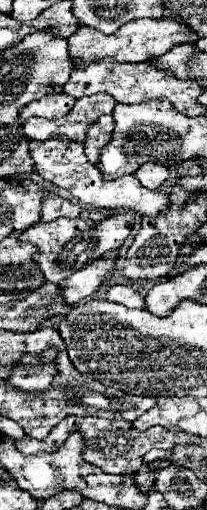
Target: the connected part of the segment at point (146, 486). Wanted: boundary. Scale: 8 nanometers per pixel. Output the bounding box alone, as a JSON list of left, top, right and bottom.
[134,467,154,491]

